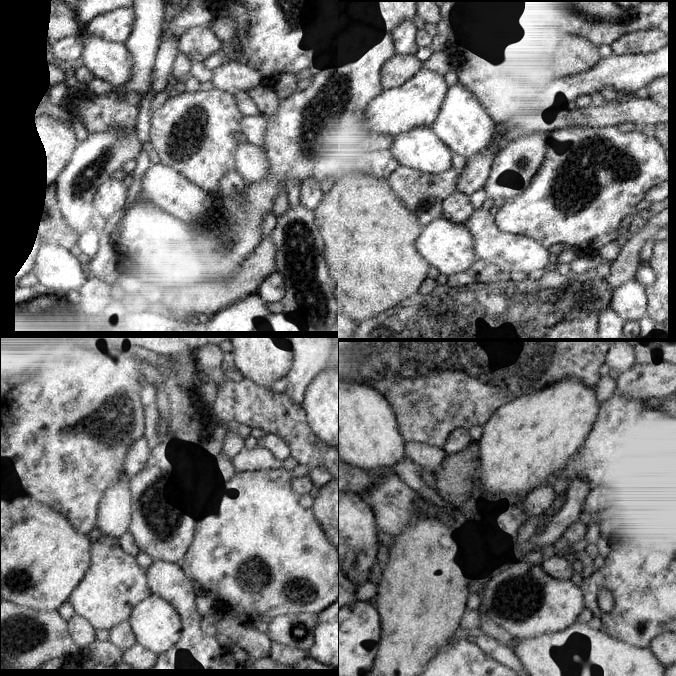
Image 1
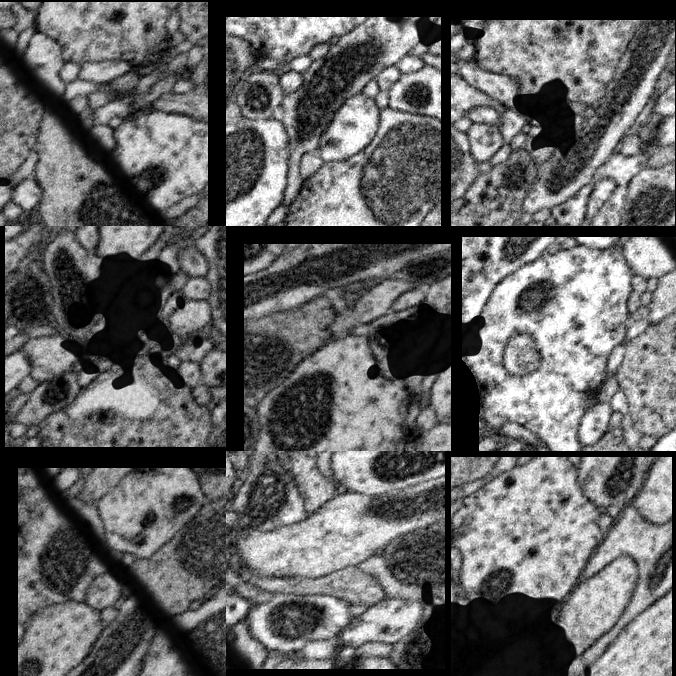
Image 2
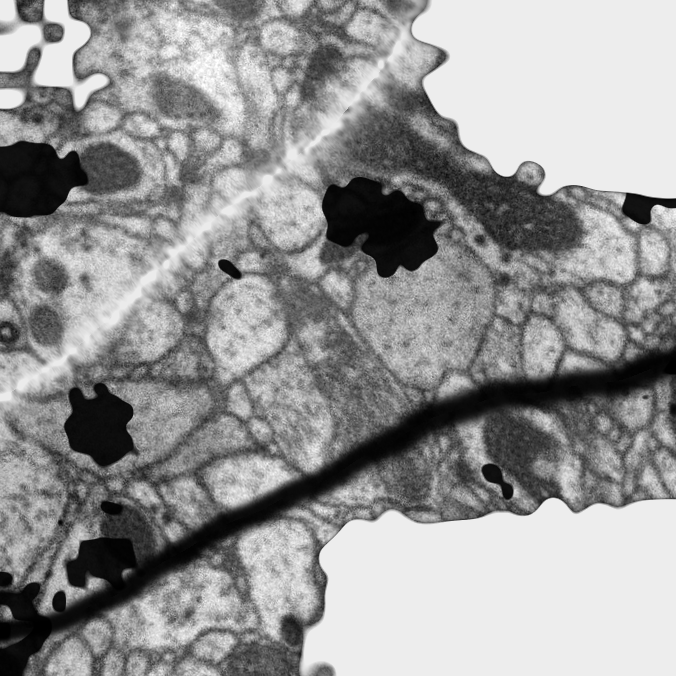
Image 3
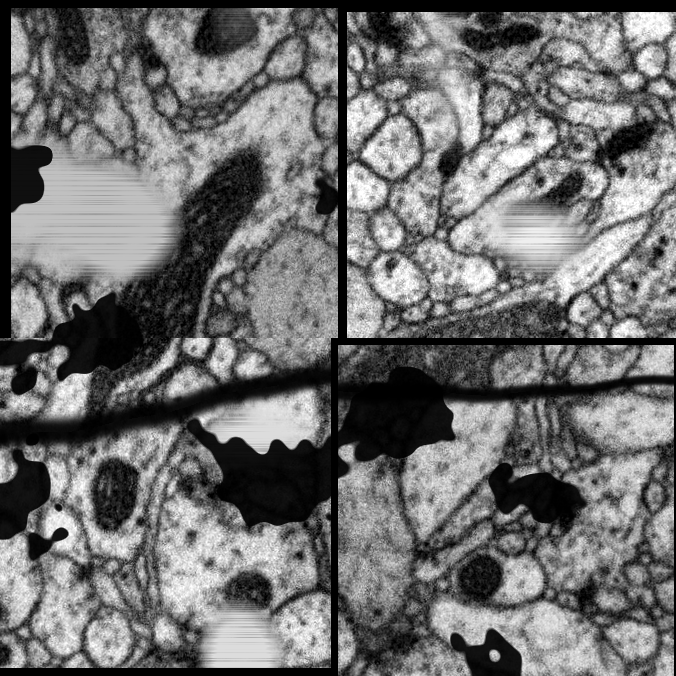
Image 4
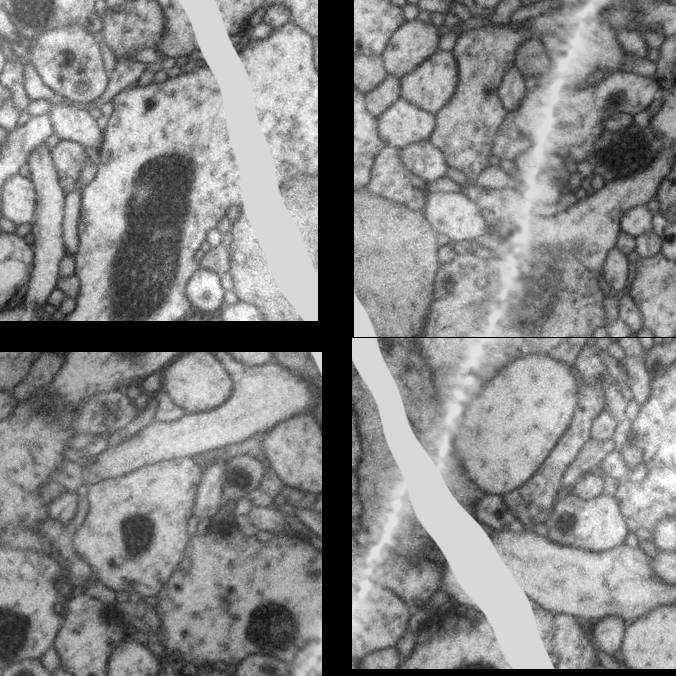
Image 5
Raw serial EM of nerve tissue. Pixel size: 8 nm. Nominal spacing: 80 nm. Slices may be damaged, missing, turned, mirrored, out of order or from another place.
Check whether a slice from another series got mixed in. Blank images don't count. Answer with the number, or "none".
2

